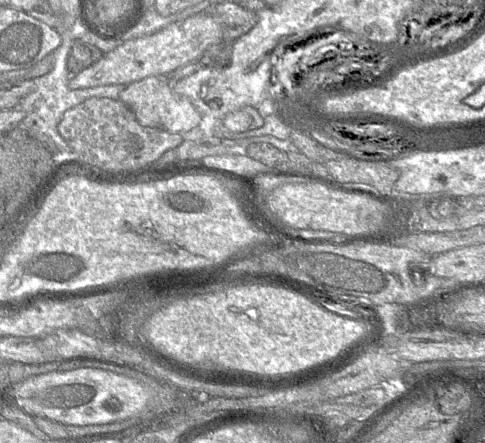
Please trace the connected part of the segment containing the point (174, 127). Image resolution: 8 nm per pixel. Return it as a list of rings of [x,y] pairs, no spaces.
[[[150,76],[128,84],[119,98],[135,114],[137,121],[145,127],[184,134],[196,132],[201,122],[201,113],[187,99],[175,93],[171,81],[165,76]]]

